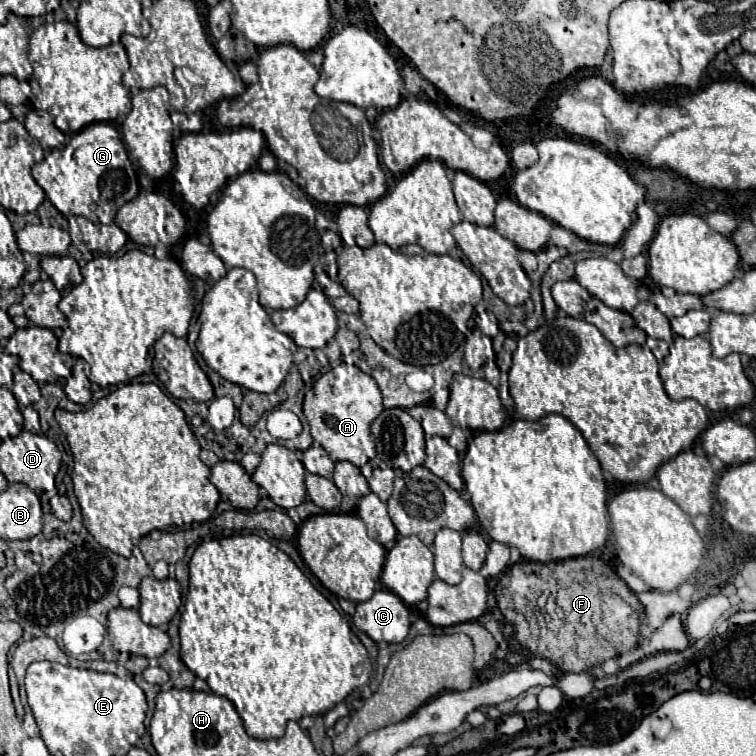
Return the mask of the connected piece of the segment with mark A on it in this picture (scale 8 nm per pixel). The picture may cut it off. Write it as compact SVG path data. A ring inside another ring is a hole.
M340 363L324 373L304 397L304 415L310 423L310 433L322 445L332 461L350 461L356 467L366 465L374 455L374 439L370 423L382 413L382 395L376 381L362 373L356 365Z

